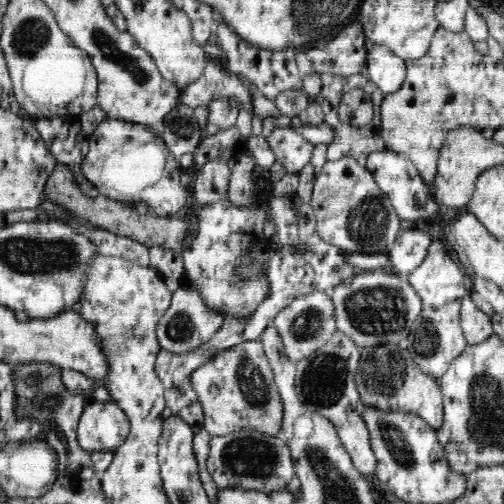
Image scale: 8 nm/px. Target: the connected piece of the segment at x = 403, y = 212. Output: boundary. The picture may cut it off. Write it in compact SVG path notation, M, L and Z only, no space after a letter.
M388 149L371 152L367 156L366 168L372 173L381 191L390 198L396 214L408 225L412 225L419 218L434 217L436 214L453 219L467 212L467 206L450 209L450 207L437 203L433 198L432 187L423 181L416 165L406 155Z

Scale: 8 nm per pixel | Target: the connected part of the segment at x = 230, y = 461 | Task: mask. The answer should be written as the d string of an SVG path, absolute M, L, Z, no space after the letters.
M239 431L225 436L211 436L206 467L219 489L257 490L263 493L288 491L296 494L302 486L286 442L279 437L265 437L255 432Z

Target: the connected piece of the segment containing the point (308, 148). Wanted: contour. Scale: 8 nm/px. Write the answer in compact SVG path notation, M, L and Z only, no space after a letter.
M276 126L266 140L276 155L276 160L282 162L288 173L299 174L312 158L314 145L291 126Z

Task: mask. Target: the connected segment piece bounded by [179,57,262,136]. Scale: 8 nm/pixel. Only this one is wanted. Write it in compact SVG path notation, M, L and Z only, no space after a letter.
M208 57L206 72L203 76L180 92L179 102L182 106L194 109L198 106L207 106L212 101L232 96L239 101L239 104L244 105L246 111L252 115L252 135L260 136L262 120L255 116L252 110L250 92L234 74L224 71L221 66L213 62L211 57Z

